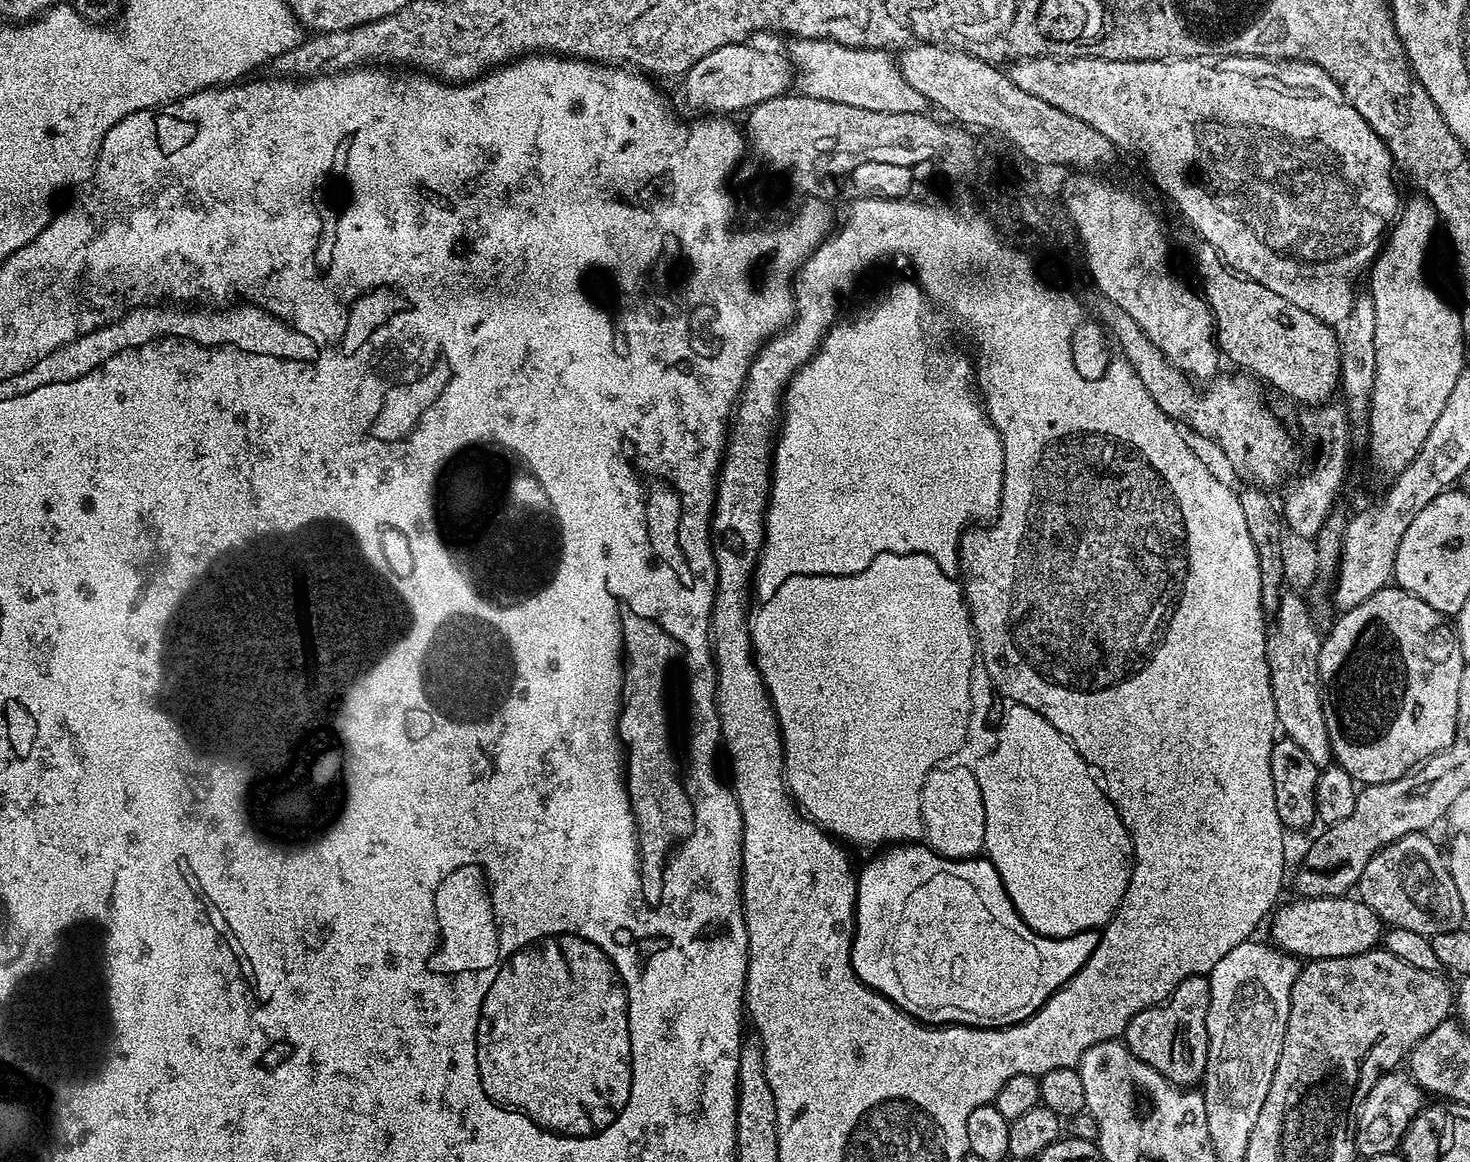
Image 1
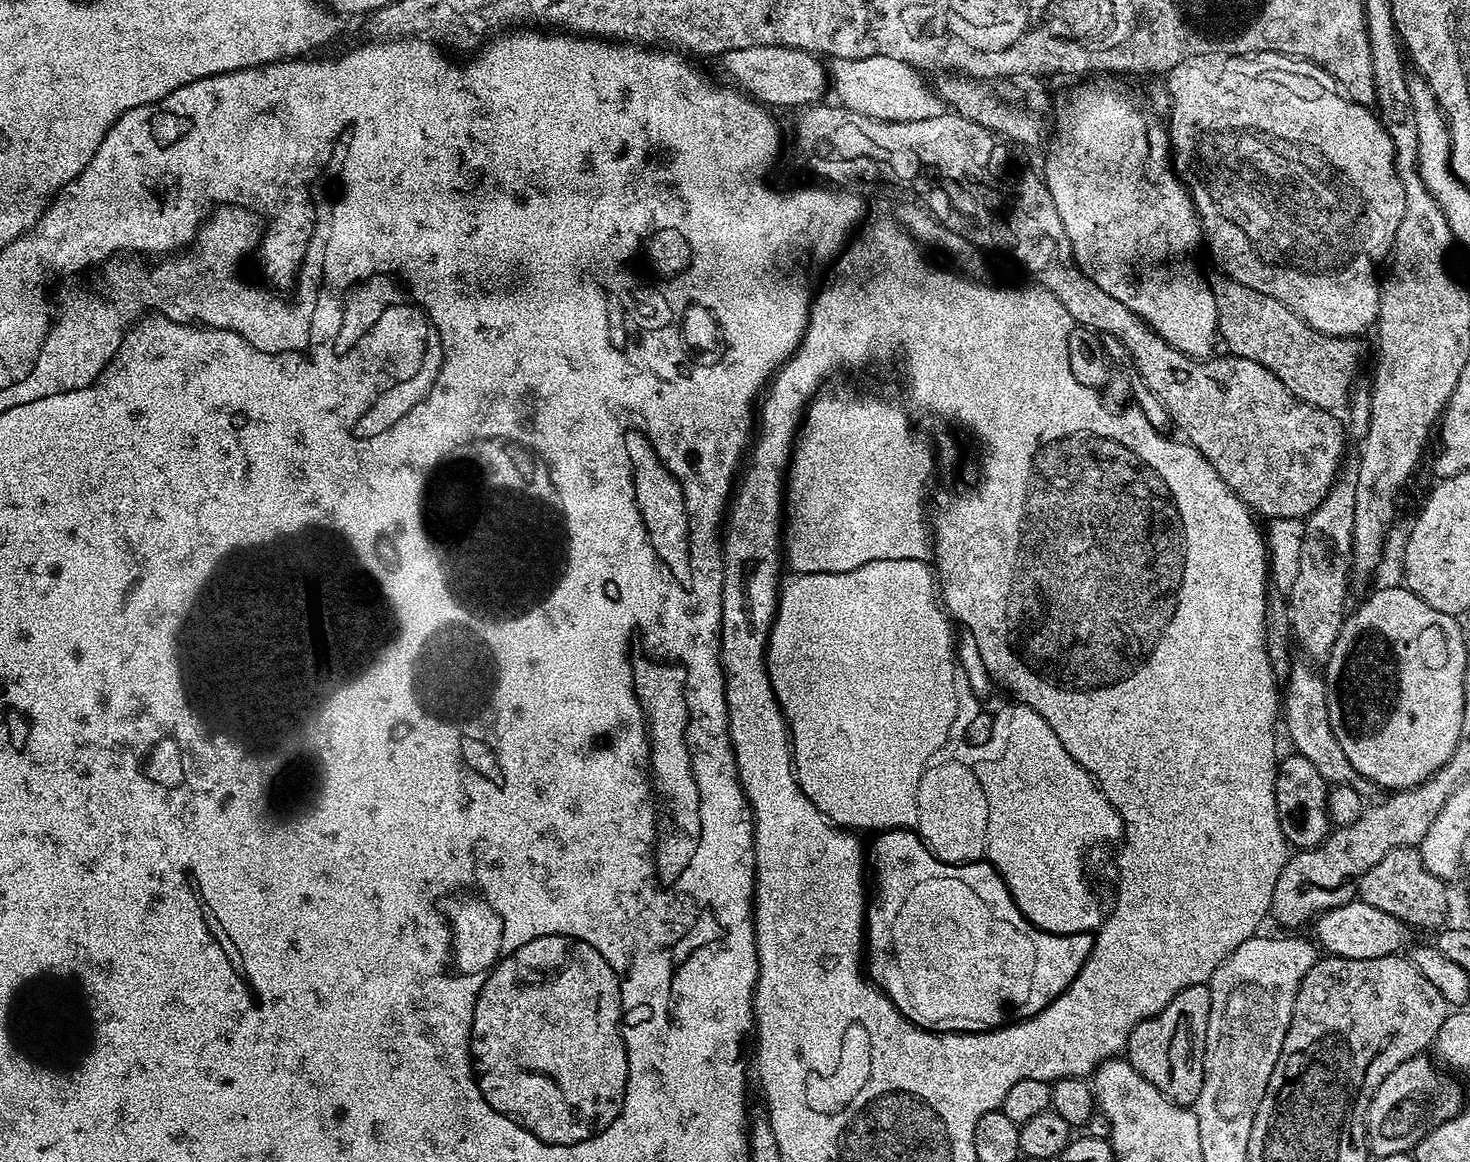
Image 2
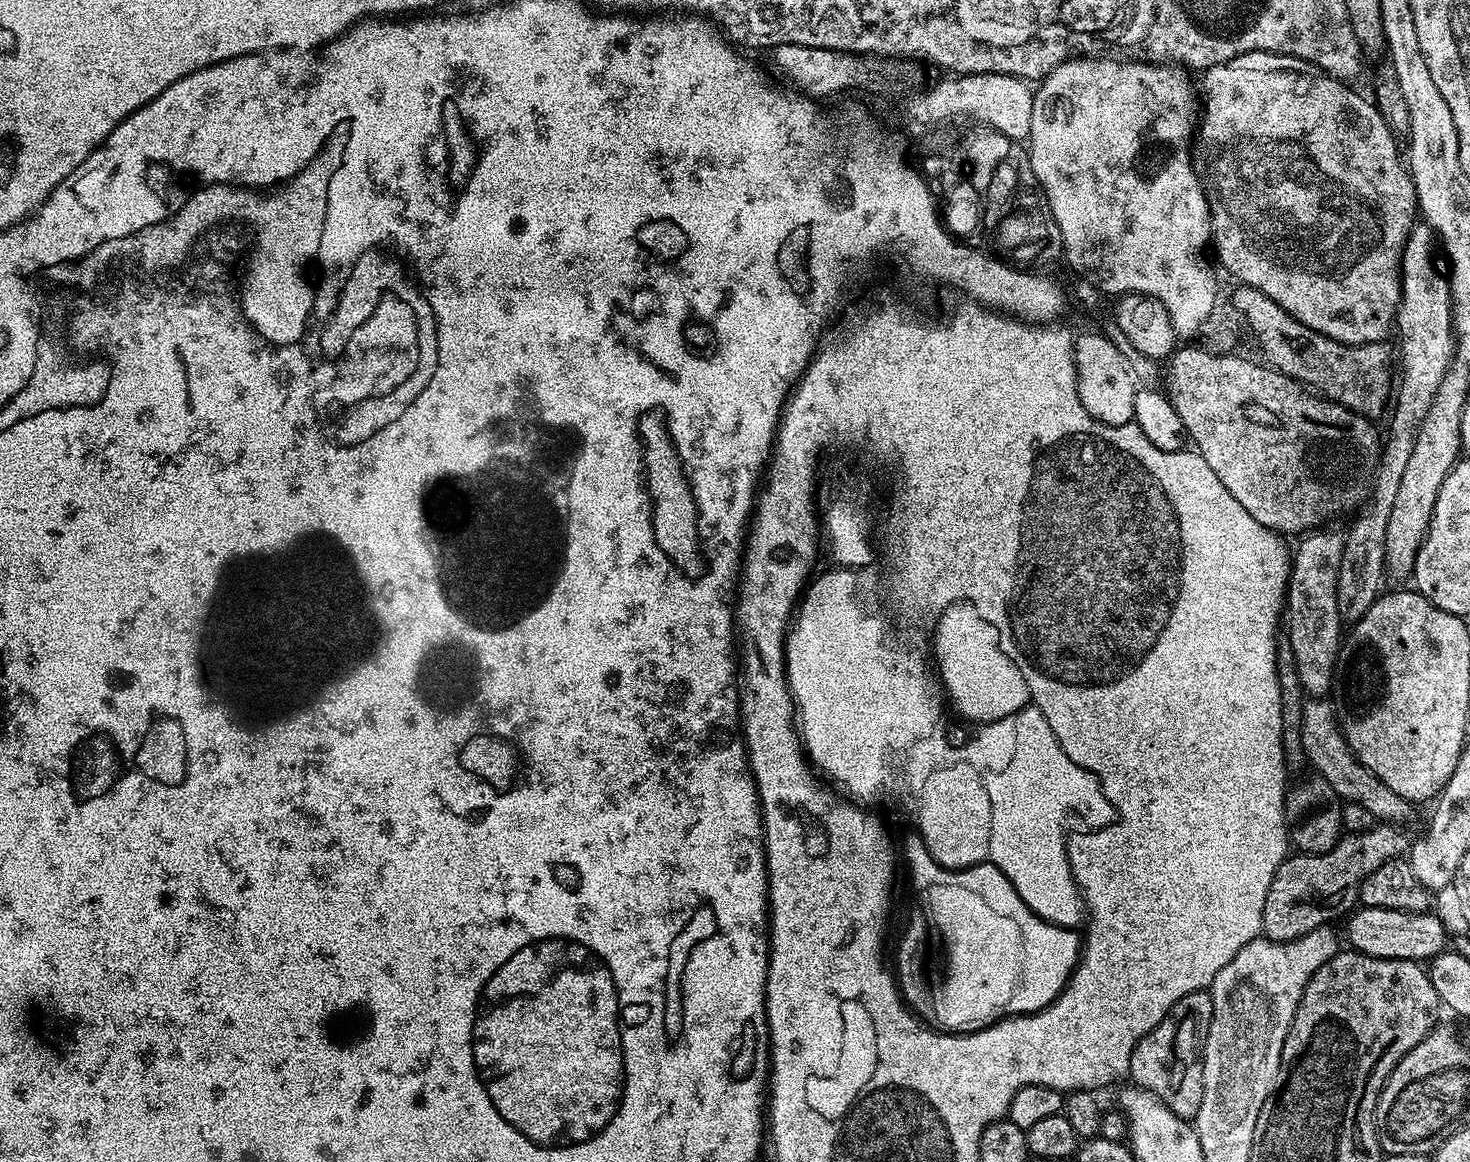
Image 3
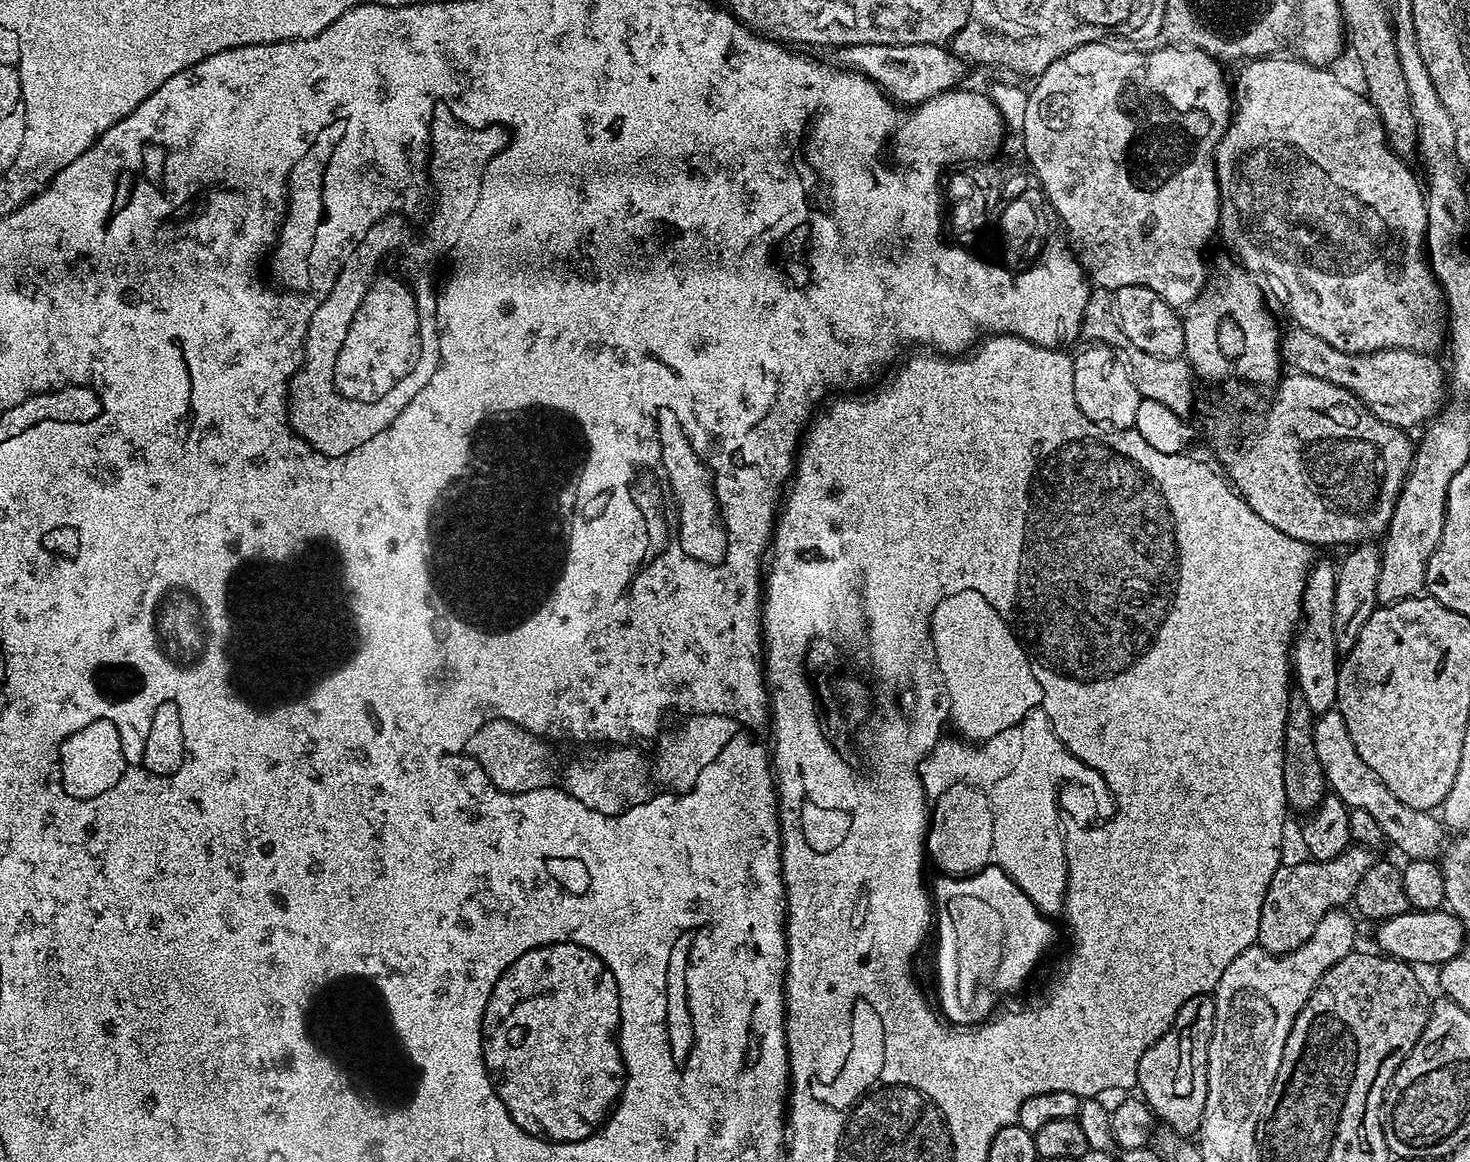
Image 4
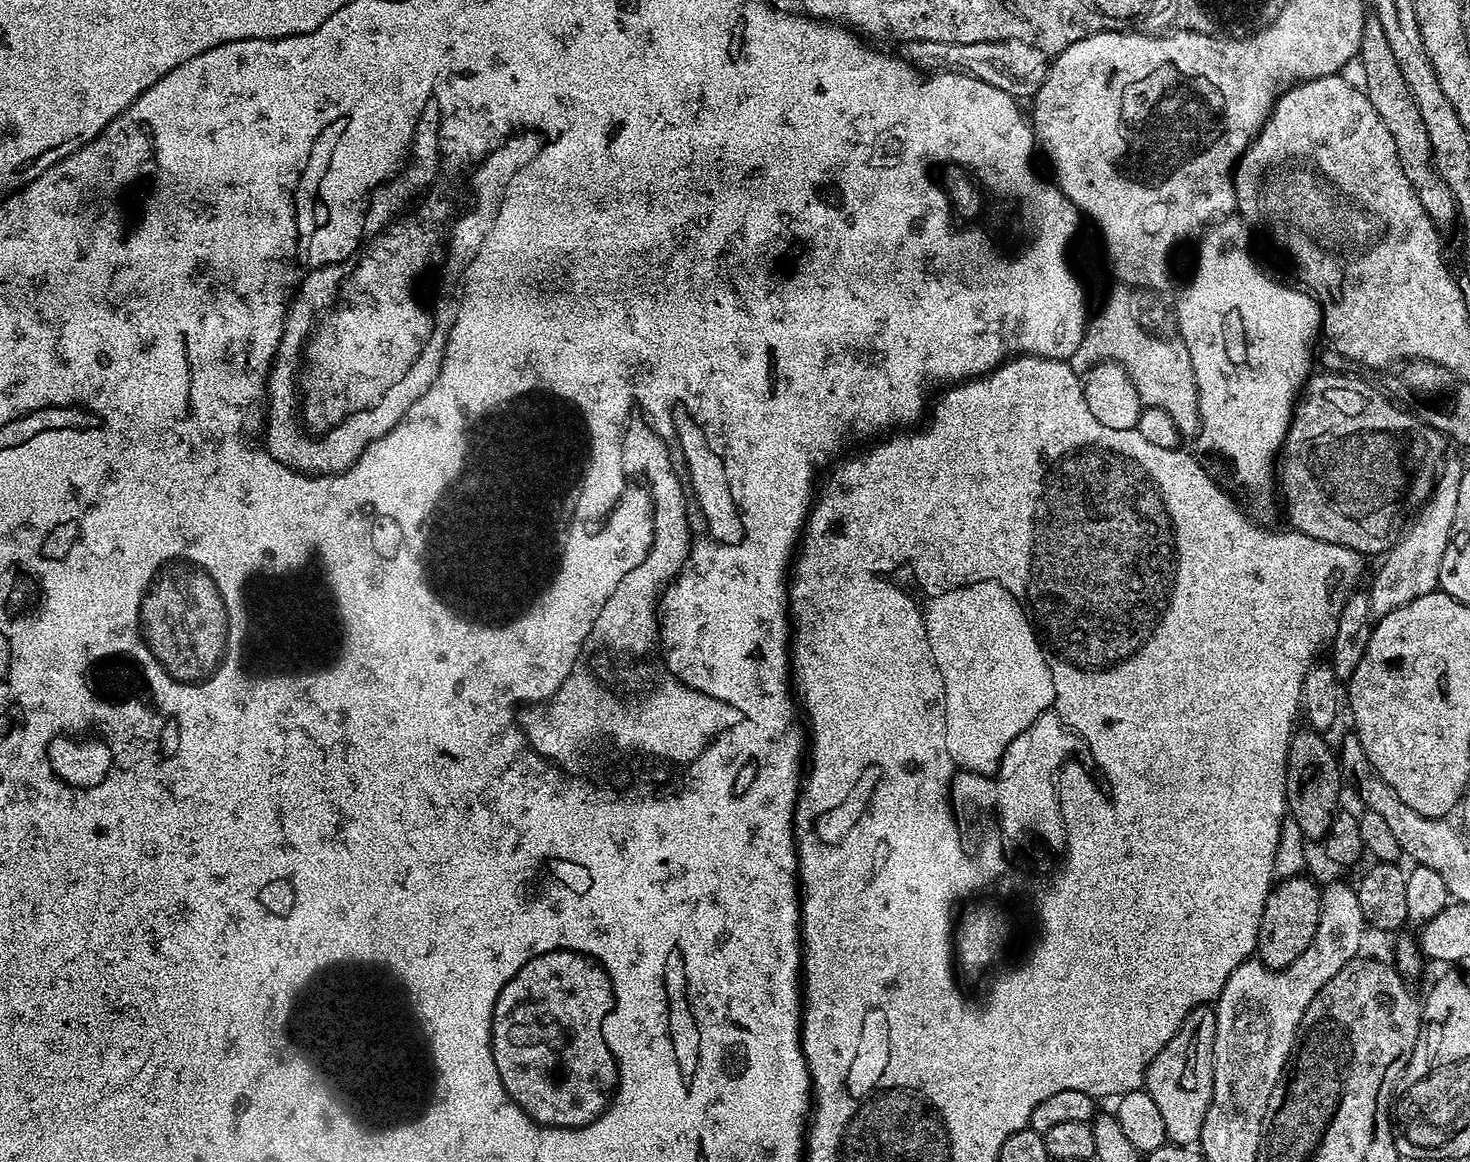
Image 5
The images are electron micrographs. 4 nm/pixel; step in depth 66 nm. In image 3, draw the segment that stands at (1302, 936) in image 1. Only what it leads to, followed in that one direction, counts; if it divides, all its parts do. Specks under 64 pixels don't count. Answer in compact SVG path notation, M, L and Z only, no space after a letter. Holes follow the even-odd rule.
M1357 907L1347 917L1348 940L1355 951L1373 956L1374 958L1386 958L1387 960L1415 960L1427 962L1432 957L1445 951L1450 940L1450 932L1444 929L1444 924L1438 917L1432 916L1431 911L1403 912L1402 910L1390 910L1389 908L1365 908Z

